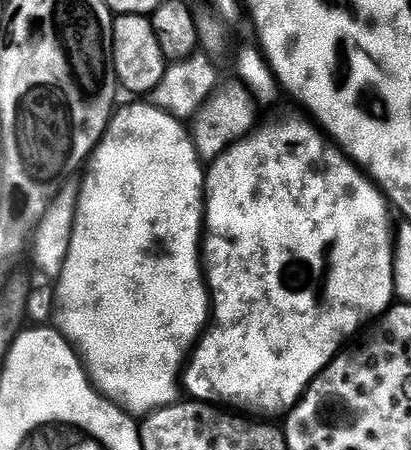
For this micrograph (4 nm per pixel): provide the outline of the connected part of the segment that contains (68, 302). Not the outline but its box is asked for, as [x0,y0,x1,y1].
[53,102,211,418]

